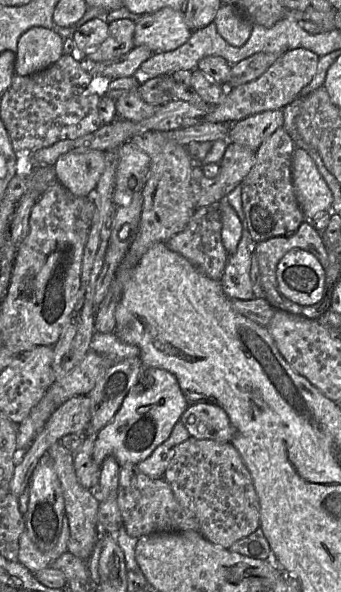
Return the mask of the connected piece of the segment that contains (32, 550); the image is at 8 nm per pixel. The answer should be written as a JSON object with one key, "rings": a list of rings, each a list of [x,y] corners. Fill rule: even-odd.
{"rings":[[[65,515],[62,523],[62,530],[56,545],[49,551],[40,550],[29,538],[27,532],[19,538],[18,561],[27,567],[32,573],[51,566],[51,564],[68,551],[68,542],[71,538],[69,520]]]}

